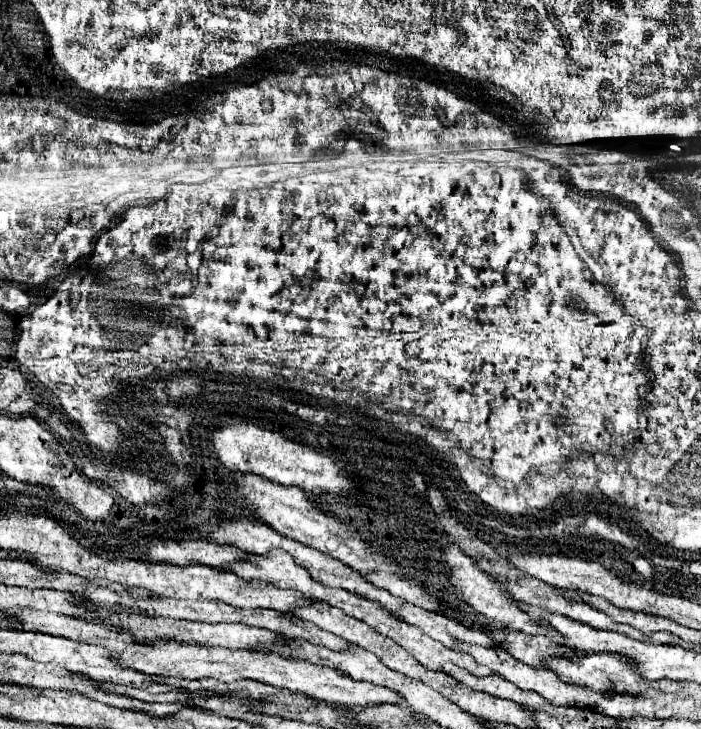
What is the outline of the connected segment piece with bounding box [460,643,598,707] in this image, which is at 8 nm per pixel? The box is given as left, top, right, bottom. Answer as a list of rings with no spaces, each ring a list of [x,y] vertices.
[[[464,645],[460,647],[460,651],[472,655],[478,663],[490,667],[496,675],[500,675],[502,679],[514,683],[516,687],[524,689],[524,691],[536,691],[538,695],[542,695],[544,699],[548,699],[552,705],[564,705],[564,707],[586,707],[592,705],[598,699],[598,693],[586,687],[578,687],[578,685],[568,685],[564,683],[556,673],[548,671],[548,669],[538,669],[538,667],[530,667],[526,663],[516,661],[514,657],[510,657],[506,651],[498,649],[498,647],[480,647],[480,645]]]

